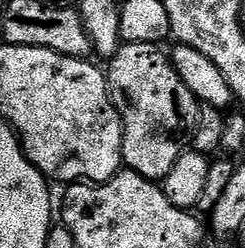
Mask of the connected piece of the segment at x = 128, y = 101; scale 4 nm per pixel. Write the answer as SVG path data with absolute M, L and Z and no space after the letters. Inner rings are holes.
M127 42L121 45L114 58L108 59L107 77L109 89L115 95L118 110L121 111L121 125L124 126L121 141L121 157L124 165L136 174L142 174L150 182L160 183L175 168L175 160L184 154L193 141L193 134L203 109L202 103L183 84L179 72L173 67L170 55L161 51L162 47L156 42L151 44L135 44Z

